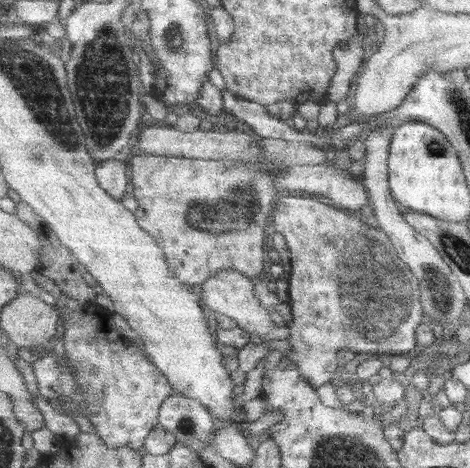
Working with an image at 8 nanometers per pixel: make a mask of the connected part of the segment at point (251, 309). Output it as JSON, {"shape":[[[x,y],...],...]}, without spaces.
{"shape":[[[224,269],[218,272],[216,276],[212,276],[206,284],[201,285],[201,287],[204,287],[204,297],[201,295],[201,301],[211,311],[230,317],[238,322],[242,329],[258,335],[262,341],[286,340],[290,335],[291,329],[288,325],[278,326],[272,321],[269,311],[260,304],[259,299],[255,295],[255,285],[256,281],[250,280],[237,270]]]}

